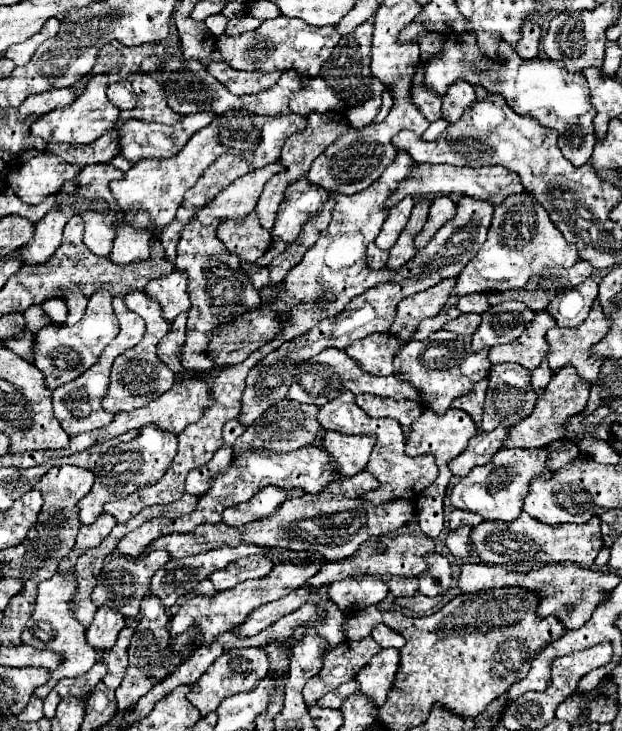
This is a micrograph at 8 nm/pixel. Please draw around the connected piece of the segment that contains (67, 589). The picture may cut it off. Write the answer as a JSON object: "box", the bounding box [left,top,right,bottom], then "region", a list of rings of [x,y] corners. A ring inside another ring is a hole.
{"box":[22,572,98,674],"region":[[[74,572],[70,574],[56,574],[46,582],[38,584],[38,598],[36,598],[36,606],[34,612],[30,616],[30,620],[24,626],[22,632],[22,642],[36,646],[36,648],[44,648],[44,650],[54,650],[56,654],[62,654],[62,662],[60,668],[64,672],[80,672],[84,674],[90,666],[94,666],[94,662],[98,660],[98,654],[94,650],[90,650],[90,646],[86,644],[86,628],[72,616],[68,602],[72,598],[76,590],[76,582],[74,582]]]}

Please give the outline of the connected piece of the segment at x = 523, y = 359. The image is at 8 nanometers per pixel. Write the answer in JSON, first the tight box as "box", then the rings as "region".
{"box":[488,310,556,370],"region":[[[544,310],[544,312],[536,312],[534,322],[530,322],[530,326],[526,326],[524,334],[520,338],[516,338],[512,344],[508,346],[494,346],[488,352],[488,358],[492,364],[500,364],[500,362],[516,362],[520,366],[524,366],[526,370],[536,370],[546,352],[548,352],[548,344],[544,340],[546,330],[554,328],[556,322],[552,320],[552,316]]]}

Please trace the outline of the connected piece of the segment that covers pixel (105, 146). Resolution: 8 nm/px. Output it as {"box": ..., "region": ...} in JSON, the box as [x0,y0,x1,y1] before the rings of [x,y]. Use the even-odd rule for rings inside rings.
{"box":[46,132,118,166],"region":[[[110,132],[110,134],[100,136],[92,144],[84,144],[84,146],[48,144],[46,150],[52,152],[52,154],[56,154],[56,156],[60,156],[62,160],[66,160],[70,164],[88,166],[88,164],[102,164],[102,162],[108,162],[110,158],[114,158],[118,154],[116,140],[118,140],[118,136],[114,132]]]}

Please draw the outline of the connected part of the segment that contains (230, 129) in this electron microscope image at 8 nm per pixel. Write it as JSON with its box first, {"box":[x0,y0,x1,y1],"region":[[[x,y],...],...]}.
{"box":[110,110,306,228],"region":[[[230,110],[222,116],[216,116],[214,122],[210,122],[206,128],[198,130],[188,144],[182,148],[180,154],[166,160],[142,160],[134,164],[128,172],[124,172],[122,180],[110,182],[110,192],[114,194],[120,210],[124,214],[136,214],[146,212],[154,226],[162,228],[168,226],[178,206],[182,204],[184,192],[194,186],[194,182],[208,170],[218,154],[224,154],[226,150],[240,150],[242,158],[250,162],[250,168],[268,166],[278,160],[280,148],[284,140],[294,134],[296,130],[306,128],[306,118],[300,118],[296,114],[284,114],[284,116],[256,116],[242,110]]]}

